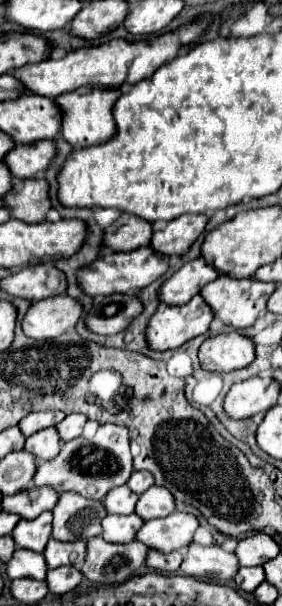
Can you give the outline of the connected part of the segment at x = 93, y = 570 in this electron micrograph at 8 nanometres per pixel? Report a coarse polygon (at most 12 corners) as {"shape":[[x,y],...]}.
{"shape":[[88,539],[82,573],[124,583],[144,563],[140,541]]}

